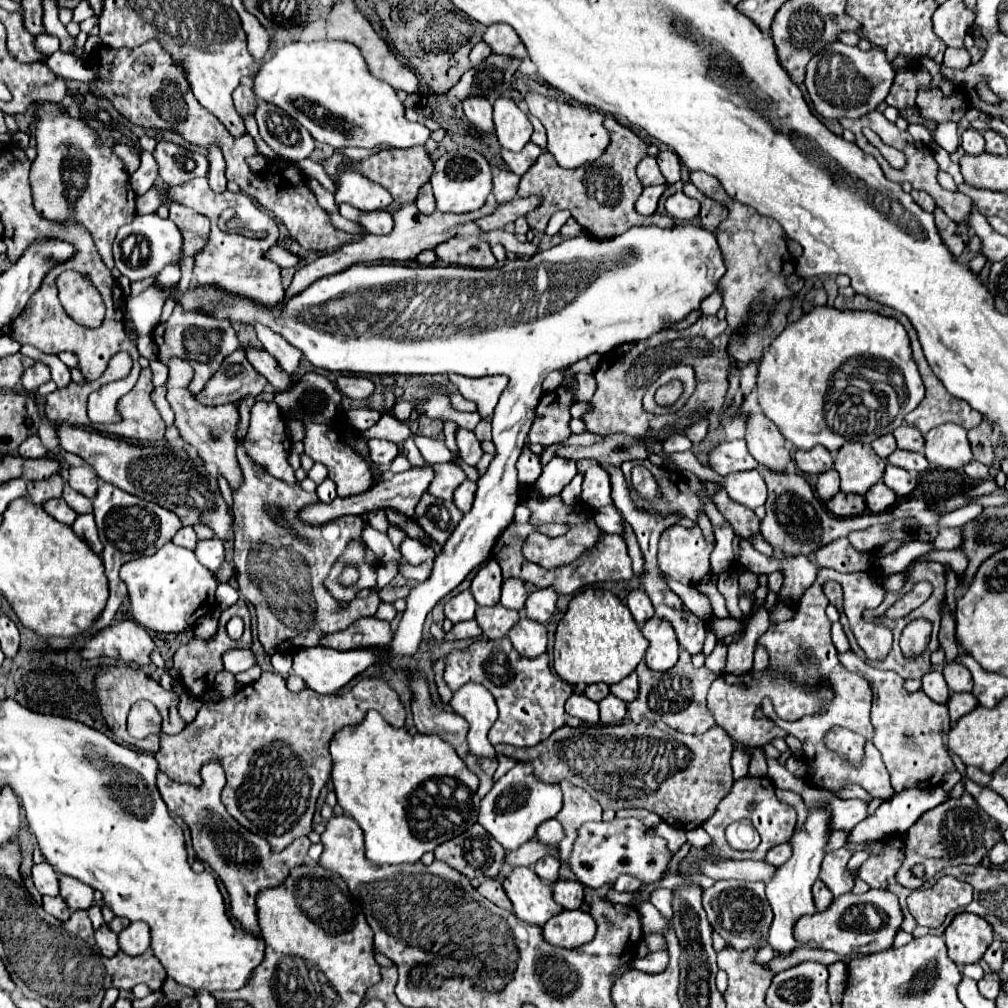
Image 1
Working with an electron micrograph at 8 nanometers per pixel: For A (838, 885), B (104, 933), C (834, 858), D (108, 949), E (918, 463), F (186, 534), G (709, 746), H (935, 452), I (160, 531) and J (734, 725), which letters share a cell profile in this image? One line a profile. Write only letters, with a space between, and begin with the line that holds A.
A C
B D
E
F
G
H
I
J

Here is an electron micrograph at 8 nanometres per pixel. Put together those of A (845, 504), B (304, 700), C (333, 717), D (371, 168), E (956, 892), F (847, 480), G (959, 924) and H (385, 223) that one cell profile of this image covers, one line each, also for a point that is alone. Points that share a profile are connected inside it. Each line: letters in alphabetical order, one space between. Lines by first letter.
A
B C
D
E
F
G
H

